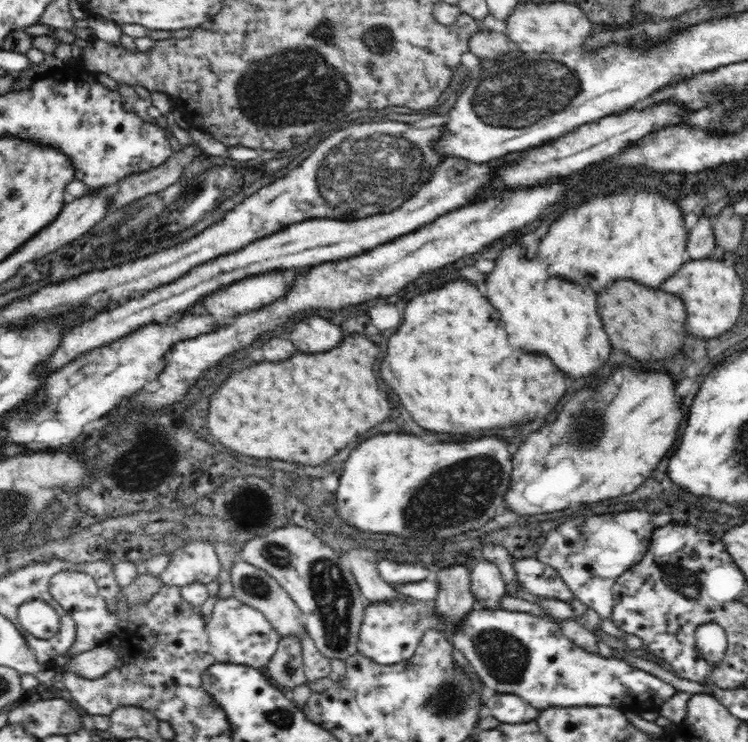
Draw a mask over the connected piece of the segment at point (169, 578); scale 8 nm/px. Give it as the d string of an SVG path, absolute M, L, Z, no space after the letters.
M206 539L192 540L186 546L178 548L170 555L168 566L161 572L162 585L182 588L184 586L199 583L208 584L217 581L220 575L221 562L219 553L215 551L214 544Z

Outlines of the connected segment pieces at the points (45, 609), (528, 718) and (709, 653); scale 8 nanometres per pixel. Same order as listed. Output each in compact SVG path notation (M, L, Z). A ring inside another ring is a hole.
M30 599L17 608L17 617L22 627L36 638L52 638L60 624L59 608L48 604L45 599Z
M496 693L488 698L484 708L500 723L521 724L536 721L539 710L514 694Z
M707 622L696 627L694 631L695 644L708 666L716 666L728 648L726 631L715 622Z

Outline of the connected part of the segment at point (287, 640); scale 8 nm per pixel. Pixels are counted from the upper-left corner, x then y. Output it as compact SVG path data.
M284 636L278 641L276 652L266 665L271 682L277 687L292 688L306 685L304 674L302 639L297 636Z

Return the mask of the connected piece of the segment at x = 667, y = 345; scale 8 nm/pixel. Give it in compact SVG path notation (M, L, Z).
M629 278L620 280L598 294L598 312L612 346L622 348L628 356L640 362L672 358L682 350L686 338L686 306L680 298L668 292L650 292L650 288Z

